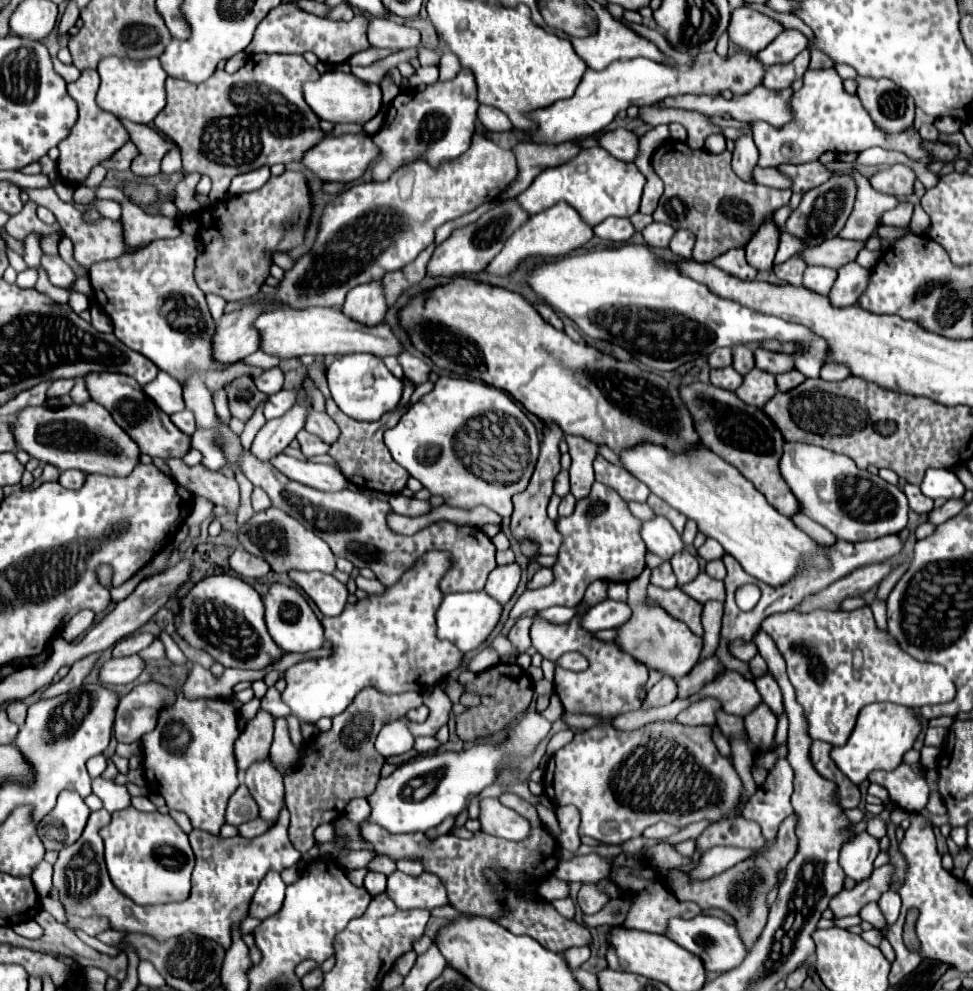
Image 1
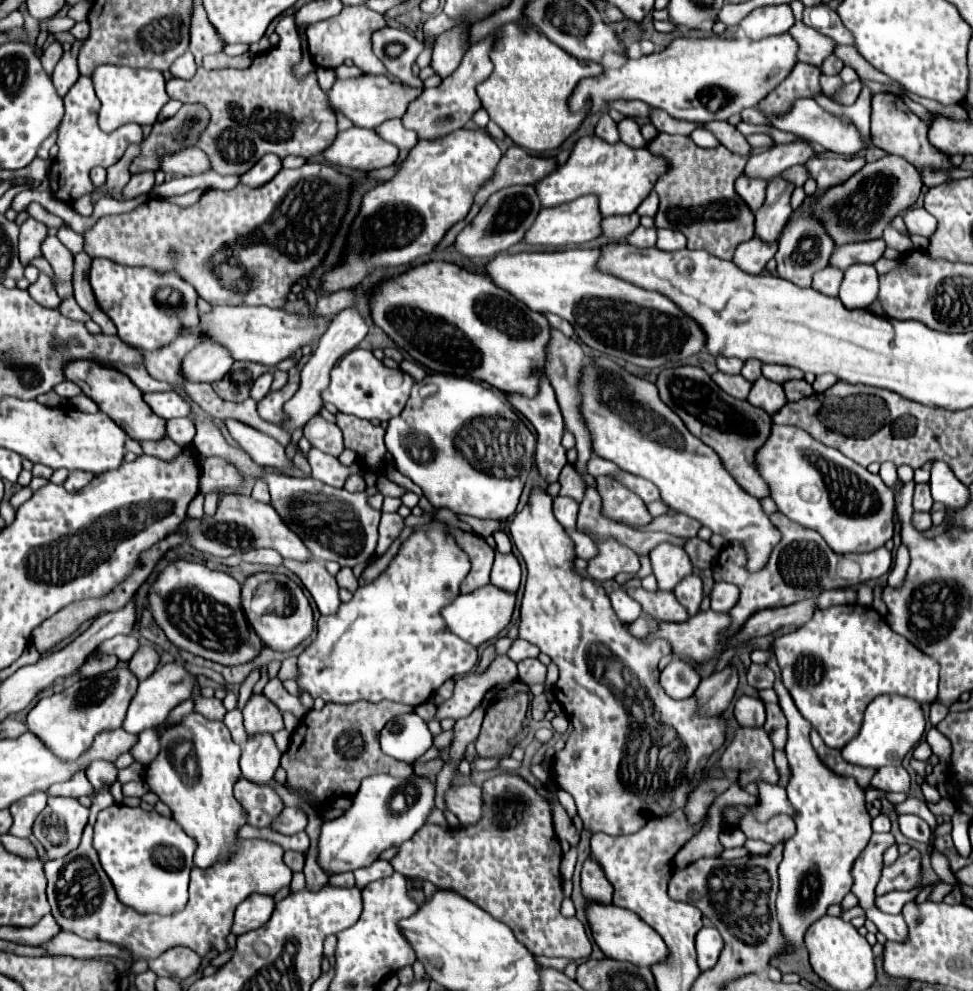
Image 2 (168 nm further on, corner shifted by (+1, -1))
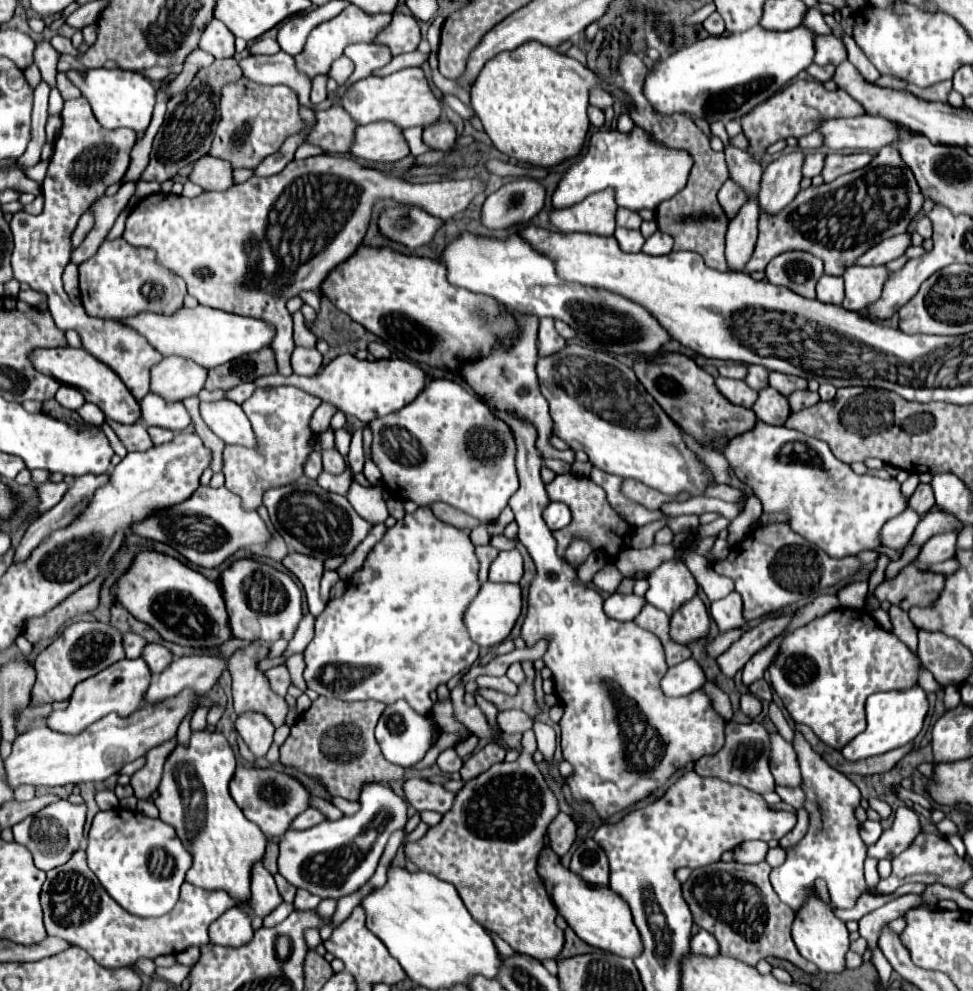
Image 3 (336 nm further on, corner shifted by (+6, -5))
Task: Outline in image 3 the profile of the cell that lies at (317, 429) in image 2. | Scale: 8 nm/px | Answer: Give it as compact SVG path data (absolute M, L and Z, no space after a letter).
M324 449L322 451L322 463L324 463L324 469L330 473L342 473L346 467L344 457L336 449Z

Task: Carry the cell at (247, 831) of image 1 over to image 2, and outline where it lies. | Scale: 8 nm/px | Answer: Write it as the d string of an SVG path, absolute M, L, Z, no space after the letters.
M285 807L281 811L281 815L273 821L271 825L275 831L283 833L283 835L293 835L299 831L305 831L307 827L307 813L303 809L295 809L295 807Z

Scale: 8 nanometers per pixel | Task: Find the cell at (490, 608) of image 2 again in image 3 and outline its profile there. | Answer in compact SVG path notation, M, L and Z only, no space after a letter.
M486 581L478 595L472 599L472 603L468 605L468 609L464 611L464 627L470 635L470 639L474 643L478 643L480 647L484 649L490 649L498 643L502 643L508 633L512 631L518 615L520 615L520 609L522 609L522 591L520 591L520 585L508 585L508 583L492 583L492 581Z

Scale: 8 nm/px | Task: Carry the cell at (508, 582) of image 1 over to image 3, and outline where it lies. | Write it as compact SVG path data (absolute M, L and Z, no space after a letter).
M500 551L490 565L490 581L518 583L522 579L522 557L518 551Z

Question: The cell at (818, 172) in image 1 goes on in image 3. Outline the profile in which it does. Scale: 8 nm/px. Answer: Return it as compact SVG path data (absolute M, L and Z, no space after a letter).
M832 153L832 155L826 155L826 163L824 163L824 169L822 169L824 183L830 183L830 181L834 181L836 177L840 177L844 173L862 169L870 161L872 161L870 153L852 153L852 155Z

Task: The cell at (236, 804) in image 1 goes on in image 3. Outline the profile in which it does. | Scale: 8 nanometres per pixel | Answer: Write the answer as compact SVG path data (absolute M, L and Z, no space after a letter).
M236 769L230 781L230 795L246 819L256 823L266 837L282 837L290 827L290 819L308 809L310 799L310 793L296 779L272 769Z

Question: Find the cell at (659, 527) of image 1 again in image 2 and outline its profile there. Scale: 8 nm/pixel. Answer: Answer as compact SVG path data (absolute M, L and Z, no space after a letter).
M661 543L649 553L649 557L659 591L673 591L681 579L693 573L693 565L685 549L677 545Z

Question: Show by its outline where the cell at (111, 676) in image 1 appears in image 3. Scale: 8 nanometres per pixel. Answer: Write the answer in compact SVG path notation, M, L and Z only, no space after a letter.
M156 643L146 645L140 657L146 661L148 669L150 669L152 673L156 673L156 675L162 673L162 671L170 665L170 661L172 661L172 653L170 653L166 647L156 645Z

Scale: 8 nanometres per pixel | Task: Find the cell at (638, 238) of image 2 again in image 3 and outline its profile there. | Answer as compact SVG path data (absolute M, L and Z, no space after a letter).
M618 227L618 229L616 229L614 237L616 237L616 241L620 243L622 251L626 251L626 253L638 253L638 251L642 249L644 241L646 241L646 239L642 237L642 233L640 233L640 231L622 229L622 227Z

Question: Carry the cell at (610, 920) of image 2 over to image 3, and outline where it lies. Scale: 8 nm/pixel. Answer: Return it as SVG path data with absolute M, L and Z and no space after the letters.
M550 847L542 851L542 859L538 859L538 871L546 879L546 891L550 891L550 899L558 907L558 913L568 921L568 925L582 941L618 957L634 959L642 955L644 945L632 921L630 909L626 907L626 901L622 897L610 891L610 887L590 887L588 883L582 883L578 875L562 867L558 855Z

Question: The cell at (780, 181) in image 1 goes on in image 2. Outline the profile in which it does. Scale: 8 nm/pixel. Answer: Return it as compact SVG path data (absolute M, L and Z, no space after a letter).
M795 165L795 167L787 169L787 171L783 171L783 177L785 177L789 183L793 183L795 187L801 187L801 185L809 179L807 167L803 167L803 165Z

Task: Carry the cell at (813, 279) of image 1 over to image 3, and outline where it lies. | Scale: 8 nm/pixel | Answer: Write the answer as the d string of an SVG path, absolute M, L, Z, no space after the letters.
M822 275L818 285L816 285L816 295L822 303L840 305L842 299L844 299L844 281L842 281L842 277Z

